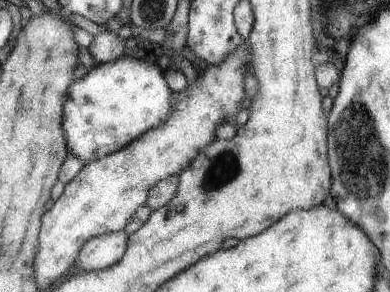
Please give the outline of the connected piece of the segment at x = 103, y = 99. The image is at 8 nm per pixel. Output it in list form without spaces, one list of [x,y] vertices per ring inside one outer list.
[[[121,55],[113,61],[95,65],[93,69],[88,70],[86,76],[76,80],[69,88],[69,97],[65,107],[65,122],[62,123],[69,153],[81,159],[84,164],[88,164],[124,148],[145,130],[156,128],[168,119],[174,106],[172,95],[164,71],[142,58]]]

